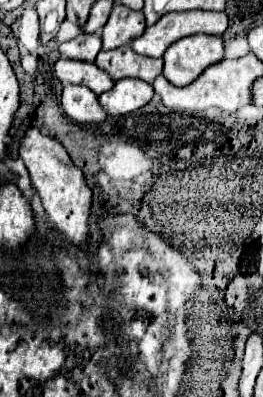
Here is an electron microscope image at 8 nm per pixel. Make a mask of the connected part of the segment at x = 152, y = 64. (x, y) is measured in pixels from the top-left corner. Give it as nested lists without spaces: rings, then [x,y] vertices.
[[[126,45],[114,51],[100,51],[96,57],[96,65],[110,73],[114,81],[124,77],[136,77],[146,83],[152,83],[162,73],[164,61],[138,55],[132,47]]]

